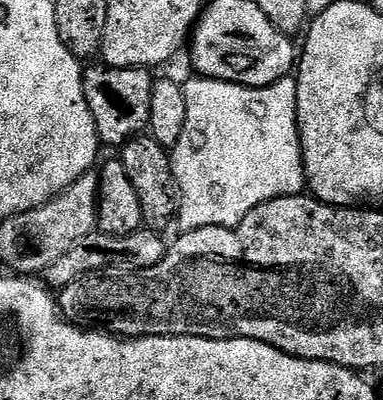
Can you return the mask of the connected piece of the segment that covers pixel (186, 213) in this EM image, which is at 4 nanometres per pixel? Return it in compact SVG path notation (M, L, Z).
M200 76L192 79L183 86L187 112L180 140L171 152L180 229L191 232L205 226L238 228L245 214L266 200L300 195L306 187L306 176L296 118L296 79L288 76L261 88L247 88Z

